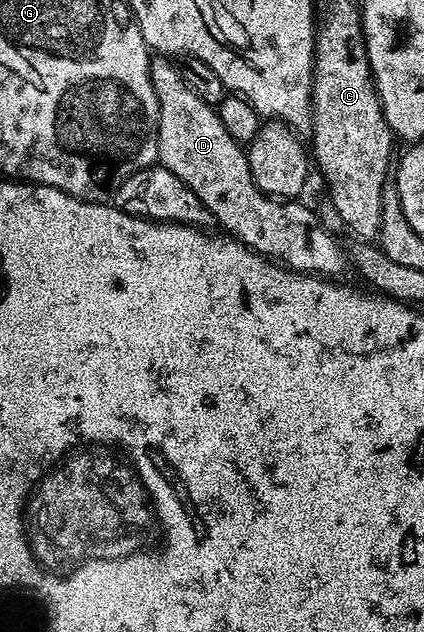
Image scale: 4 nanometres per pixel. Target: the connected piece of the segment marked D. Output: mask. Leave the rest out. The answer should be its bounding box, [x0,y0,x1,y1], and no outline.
[152,55,346,279]

